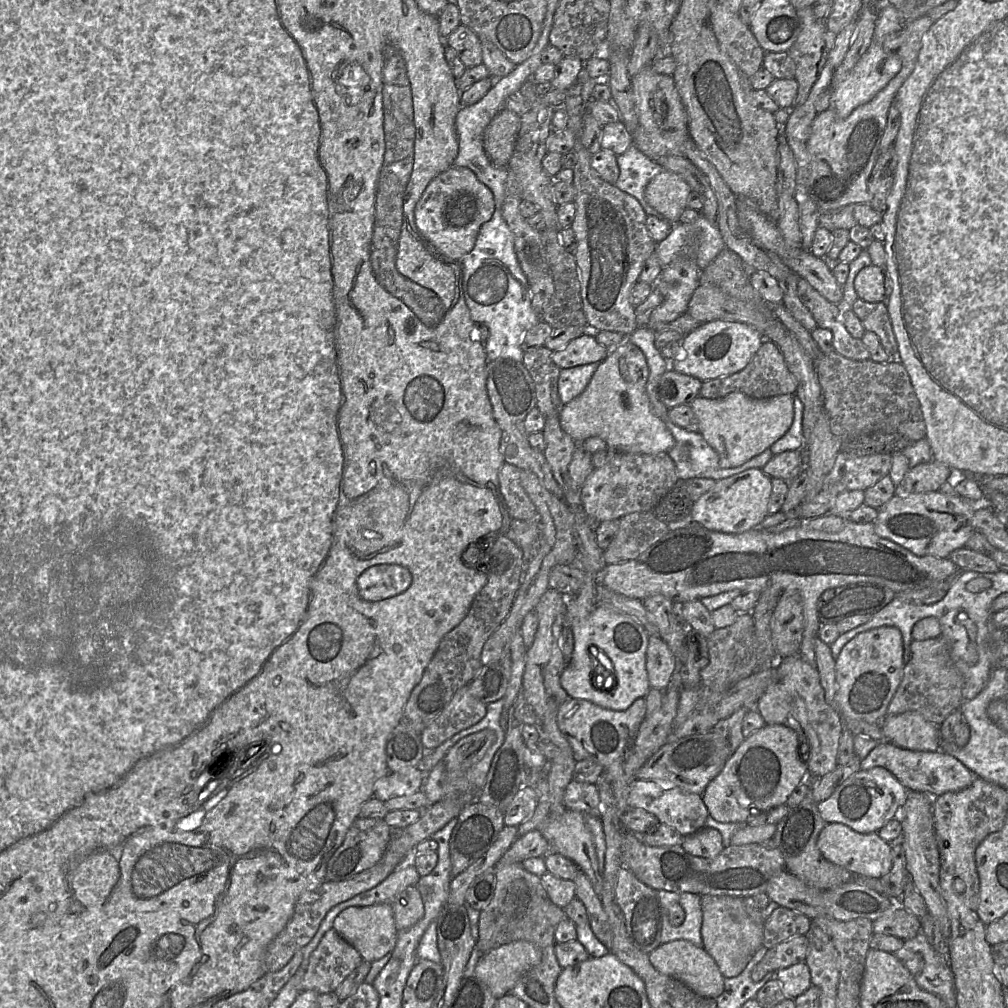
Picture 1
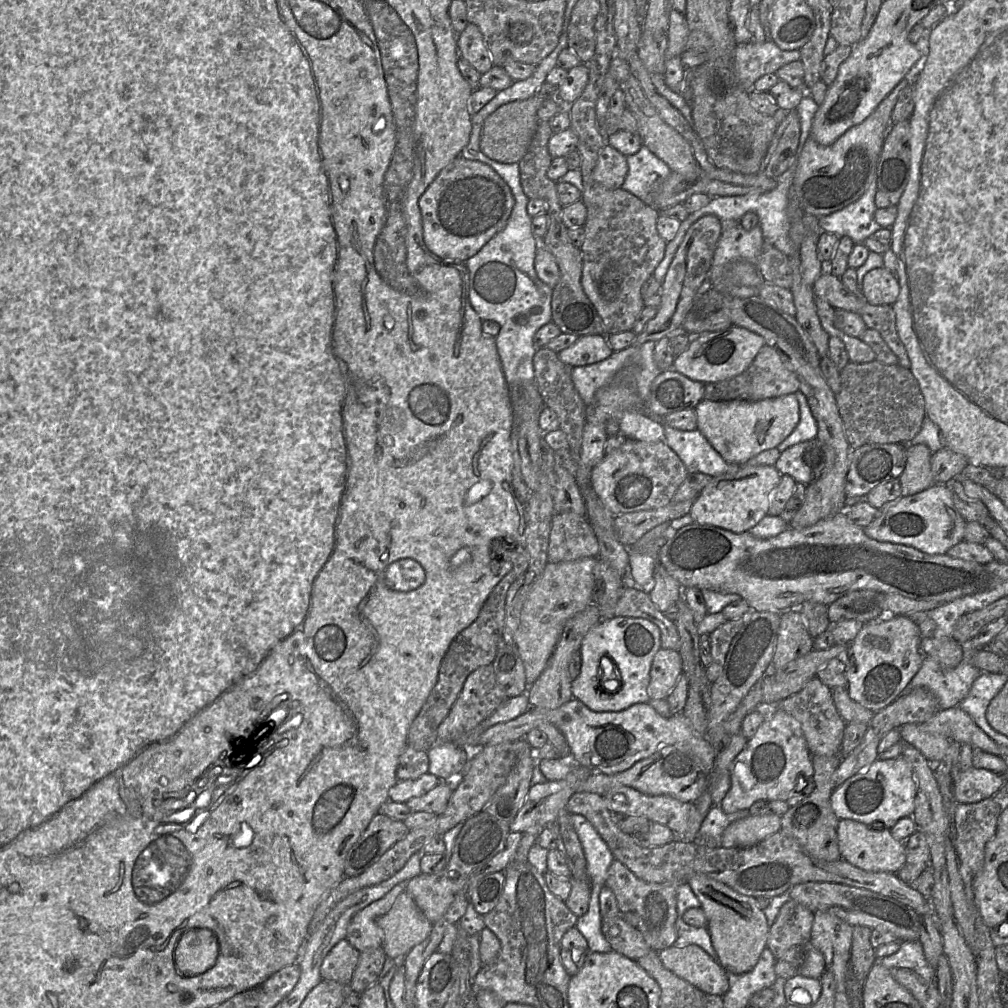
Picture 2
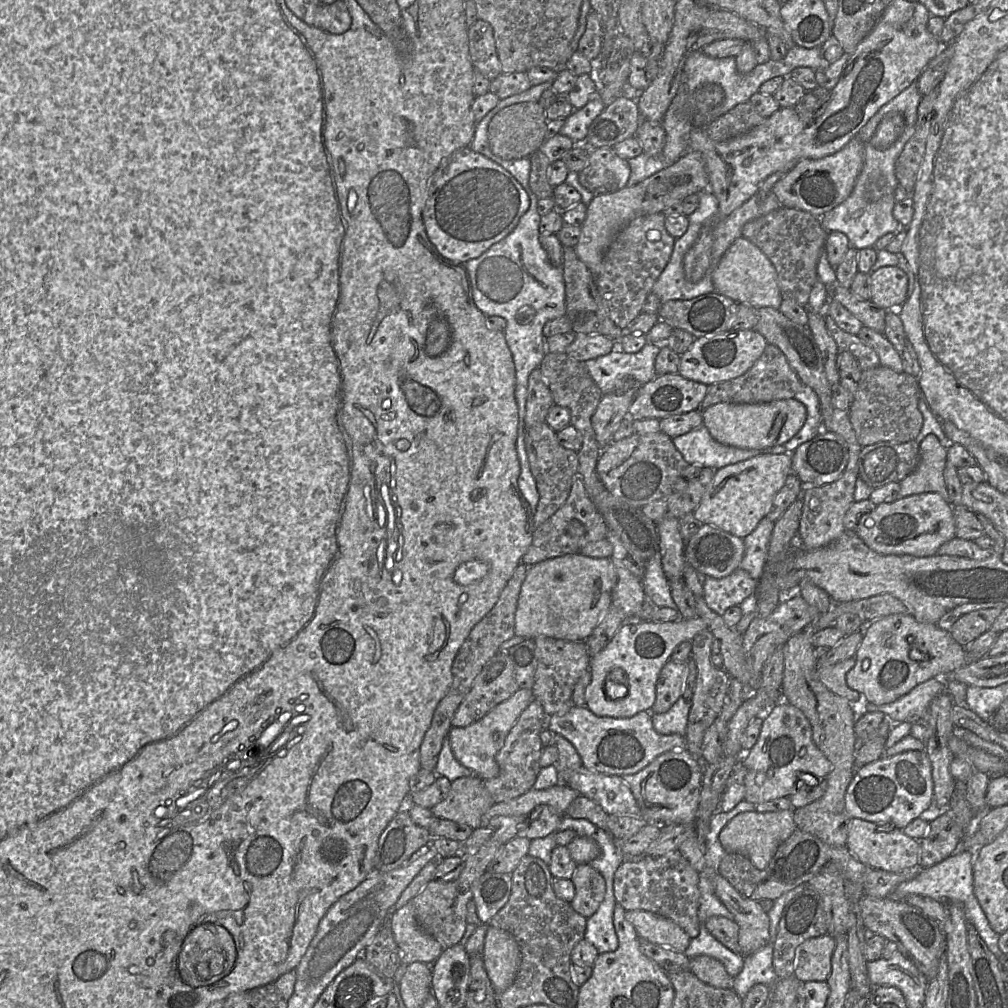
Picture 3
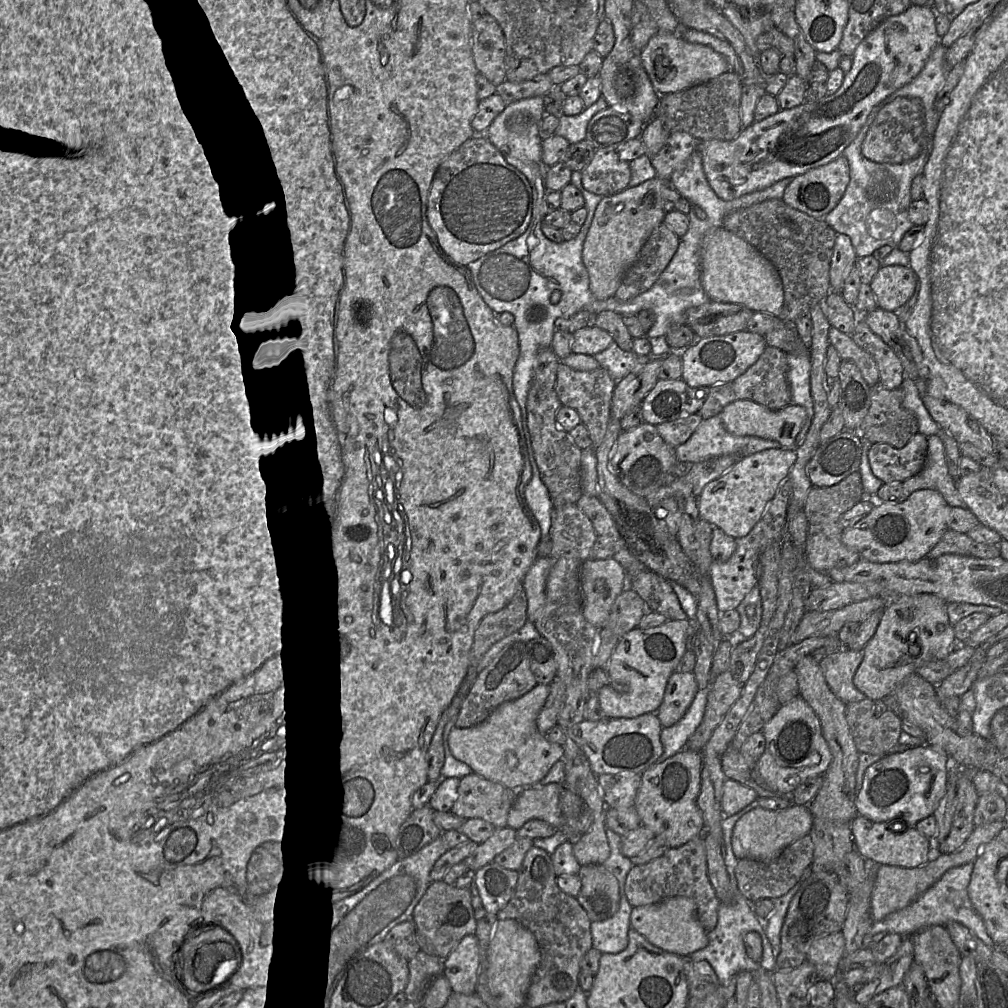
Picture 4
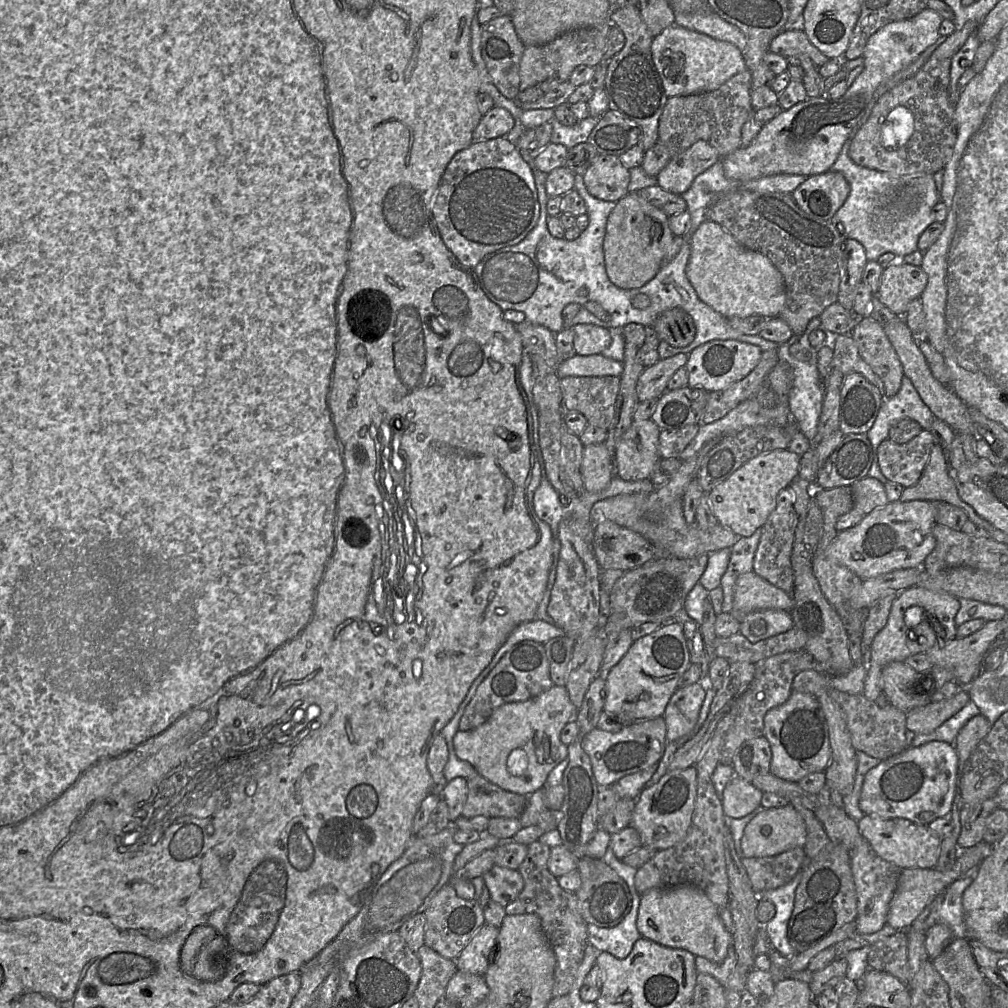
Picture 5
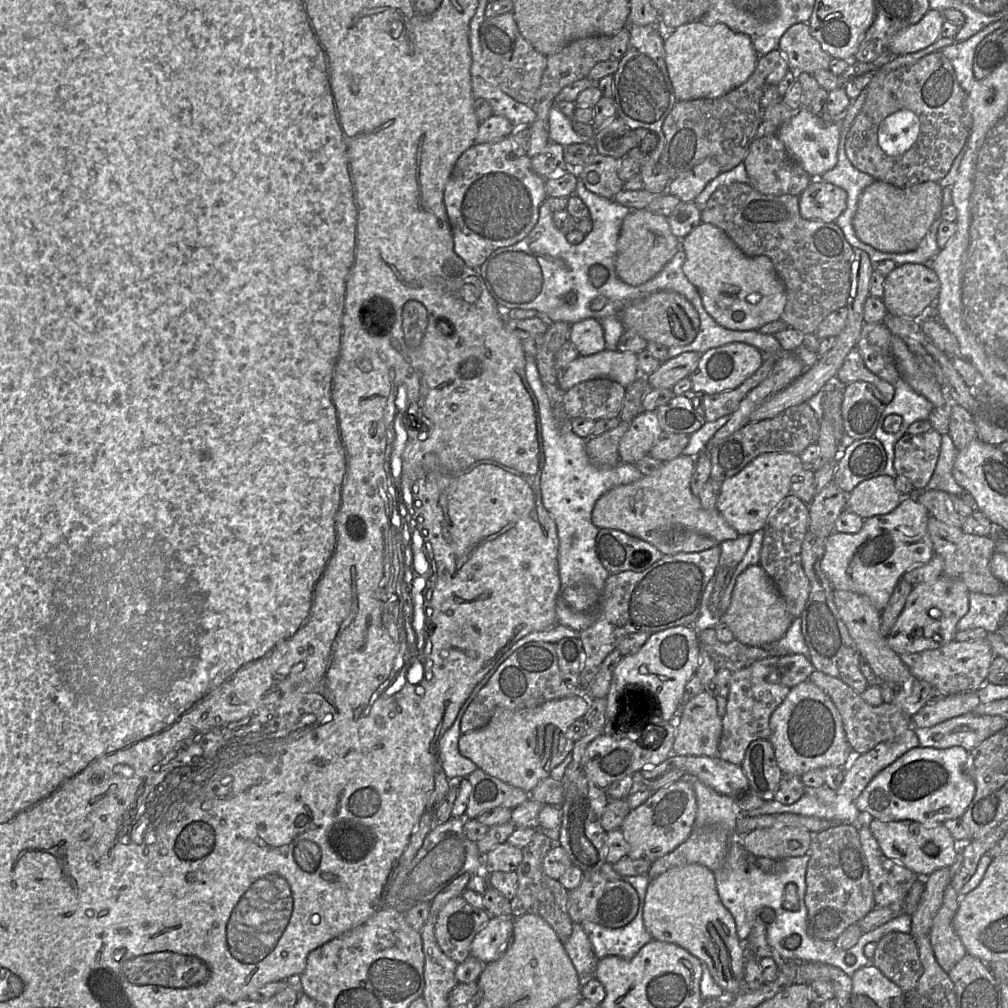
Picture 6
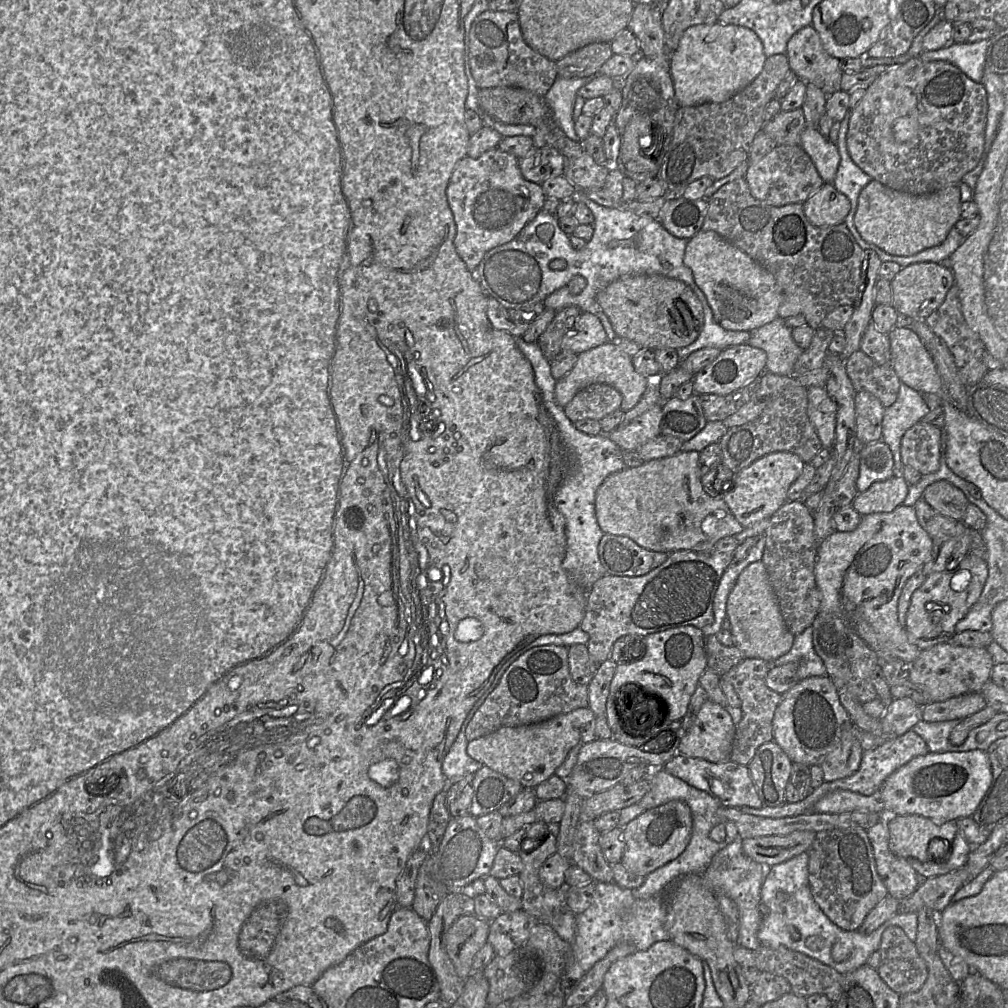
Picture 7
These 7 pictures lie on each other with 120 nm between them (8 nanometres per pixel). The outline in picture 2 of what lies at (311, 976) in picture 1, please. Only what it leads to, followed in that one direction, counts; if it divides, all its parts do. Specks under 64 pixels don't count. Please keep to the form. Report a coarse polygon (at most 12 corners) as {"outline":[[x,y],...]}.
{"outline":[[346,939],[321,964],[322,979],[349,985],[360,953]]}

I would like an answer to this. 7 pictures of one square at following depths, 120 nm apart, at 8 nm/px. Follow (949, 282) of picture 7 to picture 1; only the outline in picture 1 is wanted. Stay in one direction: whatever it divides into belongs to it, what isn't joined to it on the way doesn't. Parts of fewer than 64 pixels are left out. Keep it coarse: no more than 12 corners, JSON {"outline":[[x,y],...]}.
{"outline":[[871,264],[858,272],[859,299],[887,303],[892,282],[884,268]]}

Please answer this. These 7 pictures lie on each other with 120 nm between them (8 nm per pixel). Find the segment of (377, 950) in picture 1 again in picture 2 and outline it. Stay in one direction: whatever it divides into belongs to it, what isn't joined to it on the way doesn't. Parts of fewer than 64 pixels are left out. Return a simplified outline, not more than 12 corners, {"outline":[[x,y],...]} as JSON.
{"outline":[[406,883],[352,917],[346,940],[358,951],[382,946],[378,920],[390,911]]}

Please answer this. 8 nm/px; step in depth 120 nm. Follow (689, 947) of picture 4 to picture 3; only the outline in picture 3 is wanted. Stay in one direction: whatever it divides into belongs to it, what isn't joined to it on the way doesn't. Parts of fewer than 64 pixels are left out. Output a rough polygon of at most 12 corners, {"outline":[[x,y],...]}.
{"outline":[[644,910],[625,915],[638,936],[678,952],[689,935],[670,919]]}

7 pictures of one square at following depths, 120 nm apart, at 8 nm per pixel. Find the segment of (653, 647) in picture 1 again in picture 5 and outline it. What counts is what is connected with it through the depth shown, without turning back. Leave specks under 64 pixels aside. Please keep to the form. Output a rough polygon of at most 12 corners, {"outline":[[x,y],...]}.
{"outline":[[705,682],[678,688],[663,718],[666,740],[694,735]]}

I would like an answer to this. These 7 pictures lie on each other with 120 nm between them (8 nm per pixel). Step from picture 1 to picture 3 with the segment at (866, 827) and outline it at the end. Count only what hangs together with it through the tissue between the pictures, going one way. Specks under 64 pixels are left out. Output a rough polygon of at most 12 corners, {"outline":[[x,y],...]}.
{"outline":[[909,750],[856,769],[851,818],[902,830],[934,812],[931,761]]}

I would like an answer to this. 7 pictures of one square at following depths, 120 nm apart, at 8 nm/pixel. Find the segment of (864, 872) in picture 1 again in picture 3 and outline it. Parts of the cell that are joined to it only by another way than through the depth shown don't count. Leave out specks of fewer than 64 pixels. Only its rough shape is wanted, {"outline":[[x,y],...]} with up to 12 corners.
{"outline":[[852,818],[846,847],[889,872],[918,866],[919,840]]}

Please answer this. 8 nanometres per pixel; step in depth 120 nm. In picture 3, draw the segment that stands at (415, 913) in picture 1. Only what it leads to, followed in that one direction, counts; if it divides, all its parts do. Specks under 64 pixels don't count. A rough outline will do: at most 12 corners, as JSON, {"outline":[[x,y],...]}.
{"outline":[[412,900],[388,925],[402,965],[433,964],[441,944],[419,925]]}

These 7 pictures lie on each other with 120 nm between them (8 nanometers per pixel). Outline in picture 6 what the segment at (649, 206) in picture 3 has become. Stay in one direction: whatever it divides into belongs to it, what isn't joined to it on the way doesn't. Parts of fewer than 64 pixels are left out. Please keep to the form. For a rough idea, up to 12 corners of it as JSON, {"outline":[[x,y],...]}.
{"outline":[[631,209],[616,274],[631,286],[657,275],[679,247],[667,217]]}

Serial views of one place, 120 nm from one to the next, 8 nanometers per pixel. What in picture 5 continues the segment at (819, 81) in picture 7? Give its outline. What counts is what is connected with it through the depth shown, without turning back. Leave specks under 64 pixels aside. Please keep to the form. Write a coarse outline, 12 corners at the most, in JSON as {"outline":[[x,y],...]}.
{"outline":[[801,27],[781,31],[769,51],[785,58],[803,53],[817,67],[829,60]]}

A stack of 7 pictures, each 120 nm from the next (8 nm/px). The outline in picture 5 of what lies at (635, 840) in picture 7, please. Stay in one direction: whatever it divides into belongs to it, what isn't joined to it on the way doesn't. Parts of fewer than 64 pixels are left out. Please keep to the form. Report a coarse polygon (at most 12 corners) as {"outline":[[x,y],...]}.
{"outline":[[695,766],[667,771],[636,799],[630,826],[656,851],[691,824]]}

